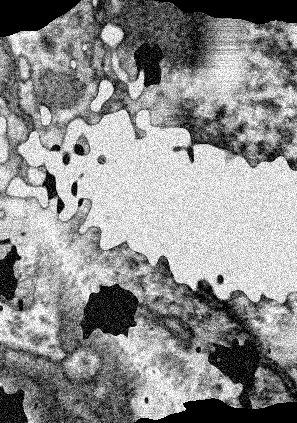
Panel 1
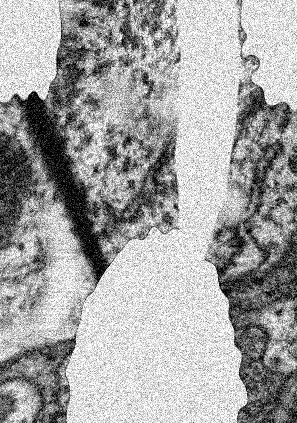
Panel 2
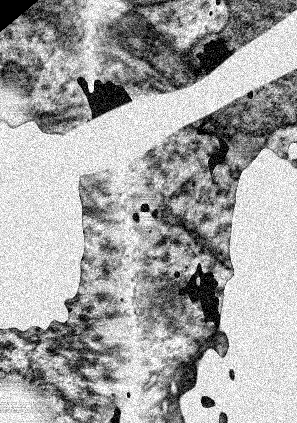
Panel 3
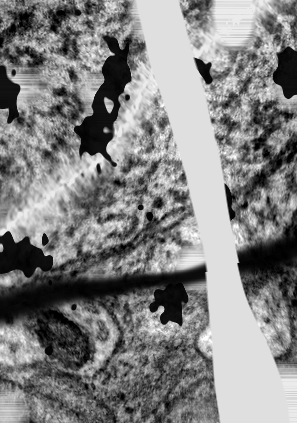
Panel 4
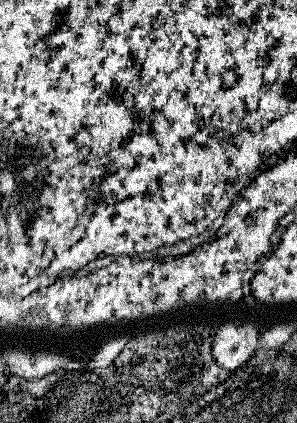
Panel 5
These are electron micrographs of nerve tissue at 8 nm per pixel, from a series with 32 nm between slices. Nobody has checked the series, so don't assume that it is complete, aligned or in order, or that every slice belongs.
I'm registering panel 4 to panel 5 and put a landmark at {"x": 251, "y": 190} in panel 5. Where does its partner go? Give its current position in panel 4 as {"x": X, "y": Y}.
{"x": 275, "y": 173}

